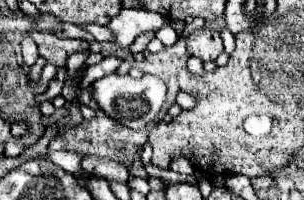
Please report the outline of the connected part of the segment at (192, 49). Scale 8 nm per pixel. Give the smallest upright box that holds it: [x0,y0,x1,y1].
[187,28,223,60]

